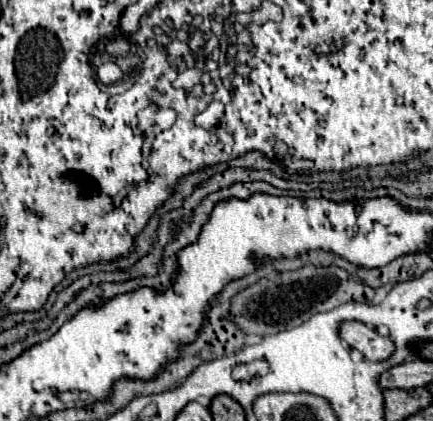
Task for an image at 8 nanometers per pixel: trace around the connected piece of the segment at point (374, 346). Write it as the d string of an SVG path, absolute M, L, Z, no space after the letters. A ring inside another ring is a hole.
M343 321L339 325L339 337L361 351L369 361L387 359L393 353L393 341L389 337L381 337L375 329L369 329L359 321Z

